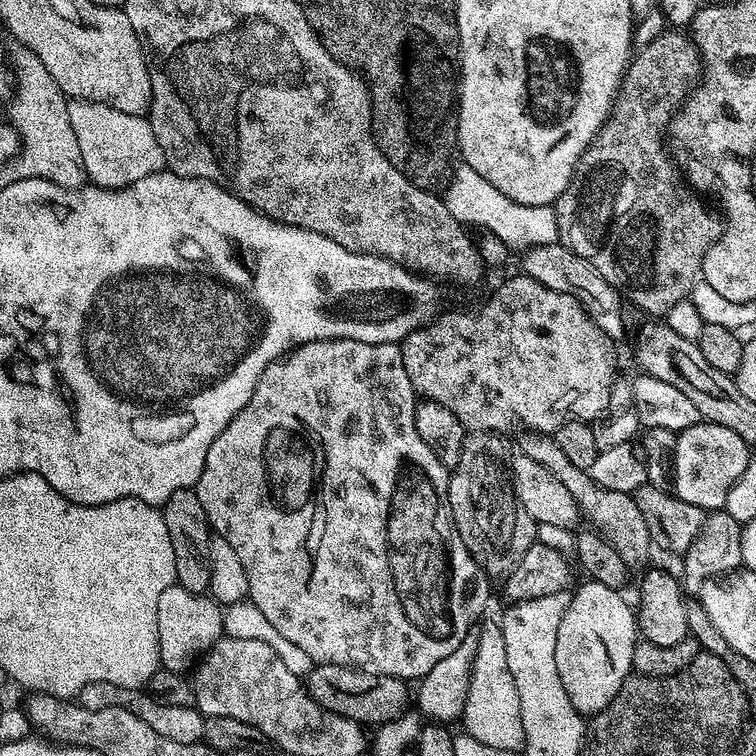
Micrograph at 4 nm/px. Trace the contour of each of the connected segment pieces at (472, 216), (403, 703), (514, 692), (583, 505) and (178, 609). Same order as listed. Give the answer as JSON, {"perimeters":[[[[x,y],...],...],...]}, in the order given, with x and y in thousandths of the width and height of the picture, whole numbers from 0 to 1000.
{"perimeters":[[[[610,216],[602,221],[587,253],[587,271],[603,292],[615,299],[638,299],[642,306],[653,308],[676,332],[697,333],[714,324],[734,323],[739,316],[737,286],[729,271],[714,274],[683,269],[649,246],[648,241],[620,217]]],[[[418,878],[414,889],[405,894],[405,909],[414,923],[431,939],[442,944],[452,944],[464,952],[472,952],[483,960],[501,960],[530,951],[536,942],[541,940],[540,910],[536,901],[520,894],[496,894],[488,889],[479,889],[474,884],[459,884],[451,878]]],[[[655,819],[644,820],[638,825],[626,877],[619,927],[611,946],[612,967],[643,987],[688,992],[693,988],[690,934],[685,934],[685,913],[680,907],[680,896],[675,893],[675,881],[669,881],[669,849],[664,849],[660,824]]],[[[698,575],[704,577],[689,579],[687,597],[694,603],[706,606],[706,611],[722,616],[722,622],[728,622],[728,627],[733,627],[733,632],[738,632],[738,638],[743,638],[749,648],[754,648],[754,653],[776,687],[779,683],[790,693],[787,697],[798,705],[804,718],[812,722],[812,728],[823,733],[823,738],[832,749],[849,745],[856,738],[857,729],[864,729],[865,721],[860,712],[860,701],[854,696],[854,685],[849,685],[849,679],[844,676],[840,655],[817,648],[802,648],[802,643],[791,643],[782,623],[759,616],[759,611],[754,611],[754,606],[743,601],[743,590],[738,590],[738,585],[729,575]]],[[[237,775],[221,778],[209,791],[206,808],[209,854],[216,884],[245,892],[296,841],[296,812],[279,787],[253,783]]]]}

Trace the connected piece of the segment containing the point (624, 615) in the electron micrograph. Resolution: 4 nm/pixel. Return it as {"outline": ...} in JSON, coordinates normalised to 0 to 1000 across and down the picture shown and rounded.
{"outline":[[[778,767],[767,779],[757,783],[754,802],[749,802],[749,812],[743,812],[743,823],[738,828],[738,849],[733,854],[738,897],[743,897],[743,907],[749,907],[749,918],[757,925],[757,933],[774,950],[802,939],[802,934],[812,929],[823,902],[837,888],[839,854],[844,849],[841,811],[837,800],[829,799],[820,787],[816,779],[796,775],[788,767]]]}

